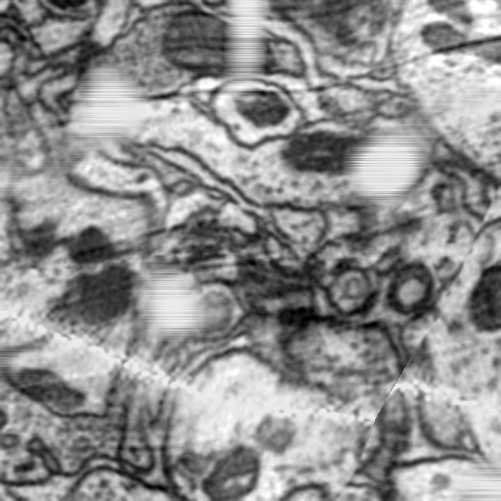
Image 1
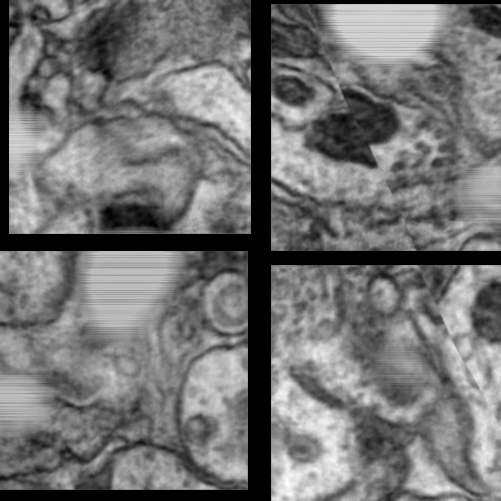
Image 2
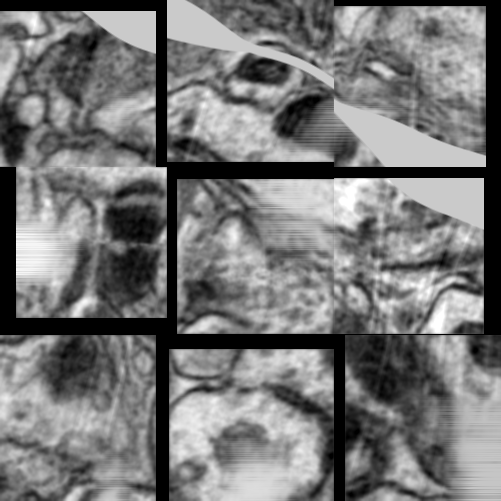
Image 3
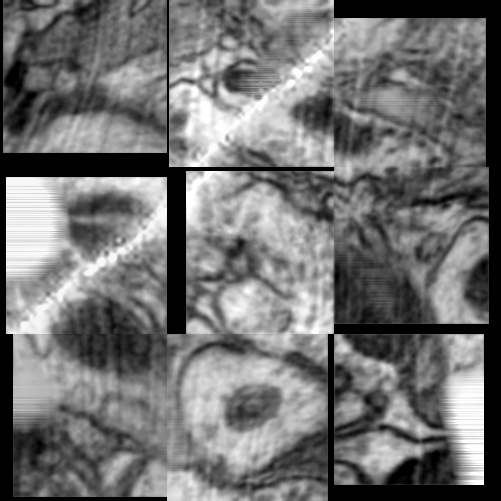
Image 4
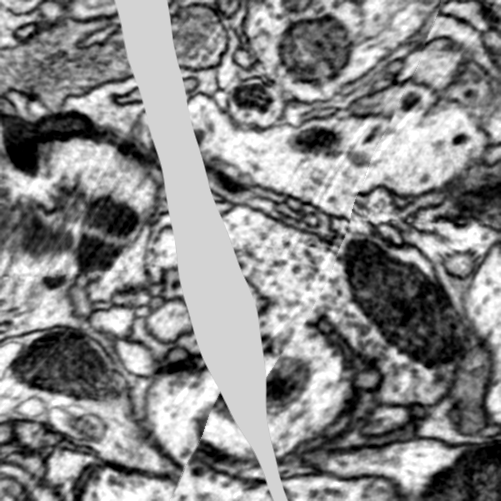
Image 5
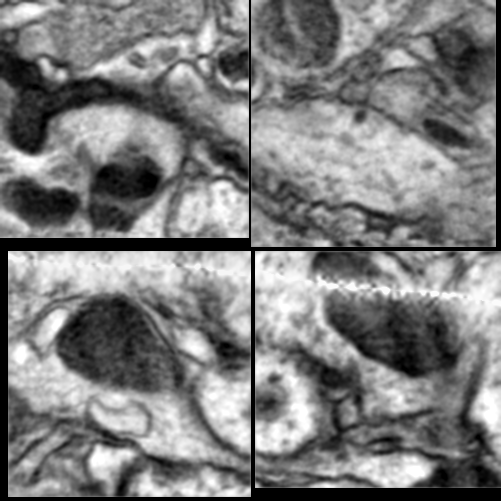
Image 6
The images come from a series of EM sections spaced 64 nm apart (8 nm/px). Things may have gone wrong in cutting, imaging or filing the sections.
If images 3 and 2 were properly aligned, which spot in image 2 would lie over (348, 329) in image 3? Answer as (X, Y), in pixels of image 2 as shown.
(374, 322)

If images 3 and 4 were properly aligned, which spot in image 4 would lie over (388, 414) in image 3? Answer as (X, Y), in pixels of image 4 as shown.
(380, 366)

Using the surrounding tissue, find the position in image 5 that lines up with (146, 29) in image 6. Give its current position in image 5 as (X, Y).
(118, 67)

